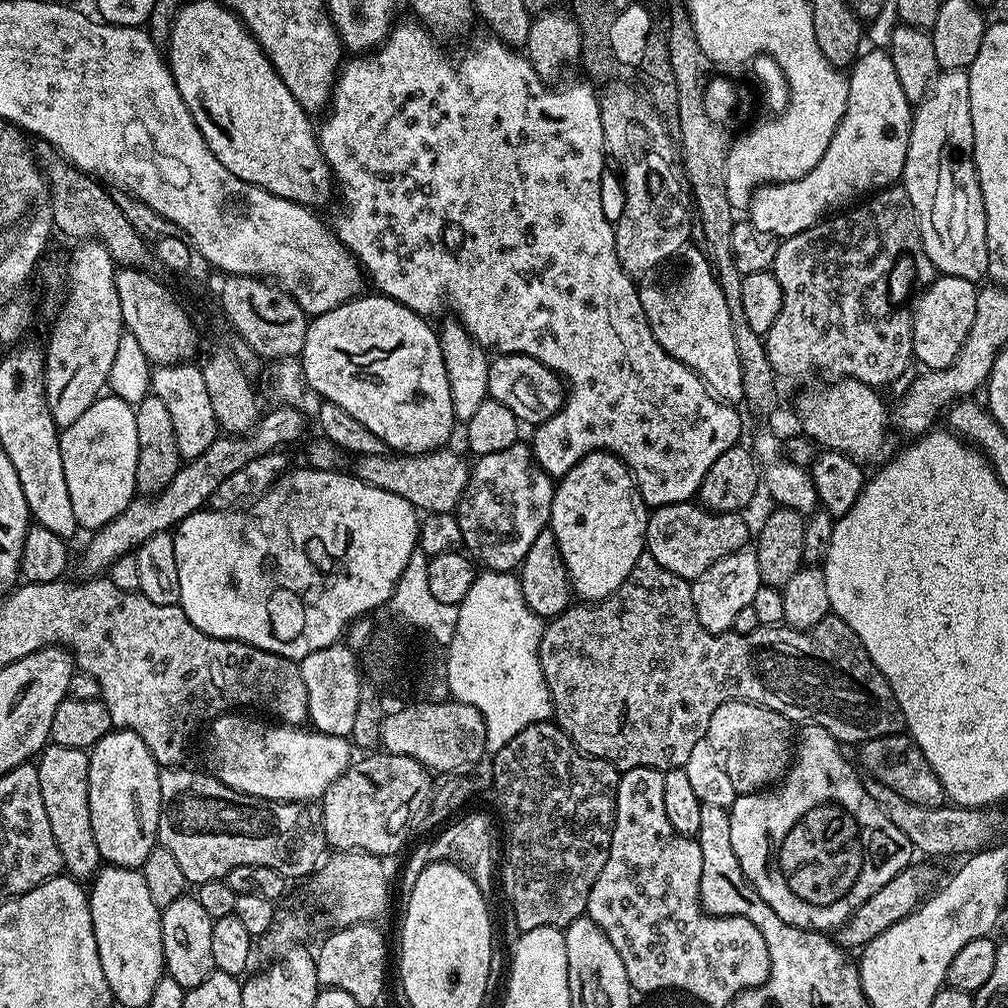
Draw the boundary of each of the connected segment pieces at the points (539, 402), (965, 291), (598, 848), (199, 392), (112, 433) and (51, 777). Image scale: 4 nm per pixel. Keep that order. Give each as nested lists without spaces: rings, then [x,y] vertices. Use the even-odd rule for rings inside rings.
[[[517,352],[500,354],[488,366],[488,394],[502,402],[520,420],[521,425],[535,426],[546,422],[563,406],[566,384],[559,372],[550,370],[538,358],[523,356]]]
[[[937,275],[936,279],[915,297],[912,308],[912,355],[924,363],[925,369],[945,368],[958,358],[966,334],[974,322],[976,294],[978,288],[973,281],[957,276]]]
[[[555,722],[526,726],[526,730],[514,734],[514,738],[510,738],[510,742],[502,746],[502,750],[495,752],[490,763],[493,768],[492,788],[494,793],[496,792],[497,802],[500,803],[500,816],[504,819],[504,840],[508,843],[504,848],[504,892],[508,895],[507,907],[514,912],[521,932],[538,930],[538,926],[550,926],[563,930],[574,923],[579,916],[587,913],[590,890],[598,874],[602,874],[602,866],[606,866],[606,858],[612,841],[612,828],[616,825],[616,791],[621,773],[610,762],[584,755],[580,749],[574,747],[572,740]]]
[[[192,362],[179,364],[161,364],[152,369],[151,395],[157,396],[170,414],[174,426],[174,442],[178,442],[178,454],[181,461],[198,458],[218,435],[218,425],[213,407],[210,406],[209,392],[203,378],[203,370]]]
[[[116,400],[116,408],[94,406],[68,428],[60,432],[62,466],[66,470],[66,486],[70,490],[70,506],[74,506],[74,518],[81,529],[95,530],[106,526],[137,495],[136,471],[138,470],[138,422],[136,409],[124,400]]]
[[[49,743],[40,753],[36,769],[38,786],[42,786],[42,802],[46,806],[46,818],[50,818],[50,830],[54,830],[54,842],[58,842],[58,850],[62,853],[64,872],[73,880],[91,881],[100,871],[102,861],[98,854],[98,842],[94,842],[94,826],[90,826],[88,752],[74,746]]]

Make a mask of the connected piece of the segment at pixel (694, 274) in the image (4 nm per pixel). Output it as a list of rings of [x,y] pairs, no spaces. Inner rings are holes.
[[[699,247],[691,248],[683,253],[684,273],[681,276],[665,284],[639,285],[642,310],[658,346],[698,373],[717,400],[736,406],[743,401],[744,391],[738,346],[734,346],[730,306],[726,302],[726,294],[722,294],[711,259]]]

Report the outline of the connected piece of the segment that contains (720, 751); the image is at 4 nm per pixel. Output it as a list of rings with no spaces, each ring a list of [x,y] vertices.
[[[741,700],[726,702],[714,710],[706,738],[722,766],[726,766],[726,775],[738,794],[751,794],[775,785],[787,773],[794,756],[793,721],[760,704]]]

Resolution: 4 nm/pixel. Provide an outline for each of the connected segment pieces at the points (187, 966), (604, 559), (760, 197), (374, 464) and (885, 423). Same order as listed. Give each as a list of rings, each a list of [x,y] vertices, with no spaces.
[[[192,894],[179,896],[160,913],[164,971],[167,976],[186,990],[194,986],[202,986],[202,982],[206,982],[206,978],[210,978],[210,974],[216,971],[212,944],[212,922],[210,914],[206,914],[202,902],[198,902],[195,895]]]
[[[591,452],[588,456],[583,456],[581,460],[572,467],[572,469],[559,477],[558,483],[555,485],[553,494],[553,506],[550,526],[554,530],[554,538],[560,547],[560,553],[564,559],[564,565],[568,571],[568,578],[572,582],[572,591],[581,601],[595,602],[597,600],[605,600],[610,594],[614,594],[614,590],[618,590],[618,586],[622,586],[622,582],[626,582],[626,578],[630,574],[630,570],[634,570],[634,562],[638,562],[638,558],[646,550],[644,539],[646,538],[646,526],[648,525],[648,517],[650,509],[640,497],[640,491],[636,489],[636,482],[632,478],[632,472],[624,463],[622,463],[612,452]]]
[[[887,51],[867,52],[847,73],[846,110],[818,166],[794,182],[766,184],[752,193],[746,215],[758,230],[777,238],[802,234],[802,230],[851,205],[857,198],[895,185],[903,177],[914,108],[906,94],[902,94],[898,74],[894,74],[894,62]]]
[[[443,448],[424,455],[389,454],[360,456],[354,474],[368,485],[390,490],[406,498],[412,506],[423,513],[453,513],[461,500],[470,479],[469,463],[458,454]]]
[[[836,378],[828,383],[832,384],[806,393],[797,402],[796,408],[800,411],[799,431],[815,441],[821,449],[841,452],[865,465],[883,465],[893,455],[894,447],[888,437],[890,408],[884,405],[881,393],[857,380]]]

